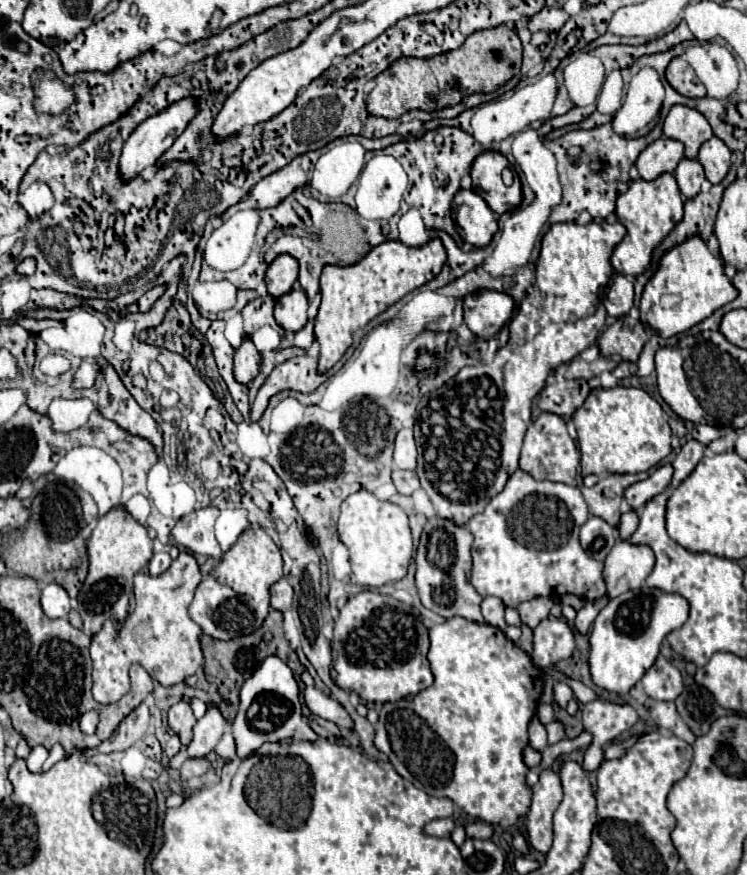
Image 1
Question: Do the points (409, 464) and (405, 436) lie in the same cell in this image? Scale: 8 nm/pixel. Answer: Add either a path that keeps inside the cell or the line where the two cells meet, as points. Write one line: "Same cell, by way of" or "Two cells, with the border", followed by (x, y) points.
Same cell, by way of (403, 450)

